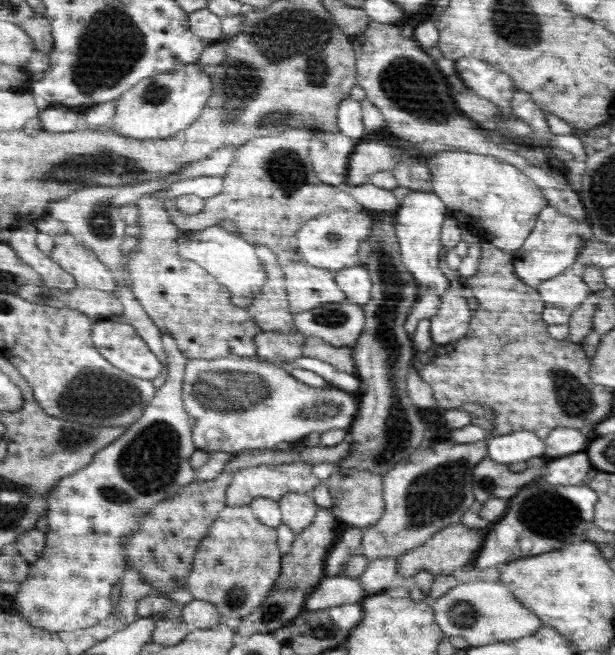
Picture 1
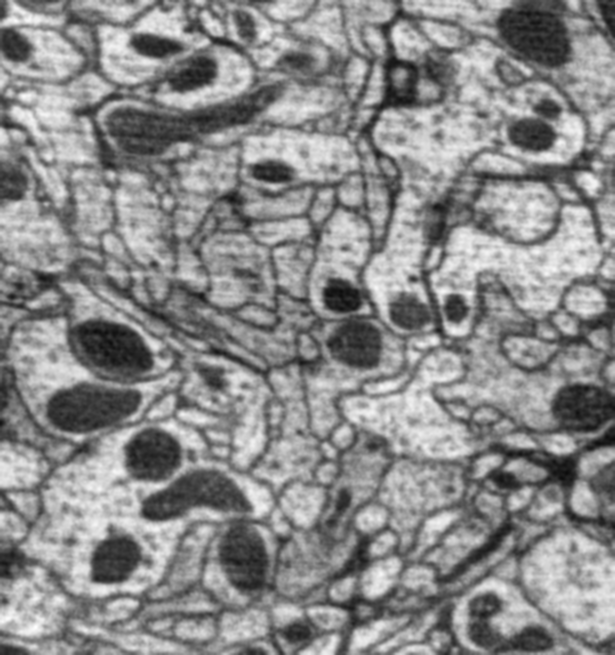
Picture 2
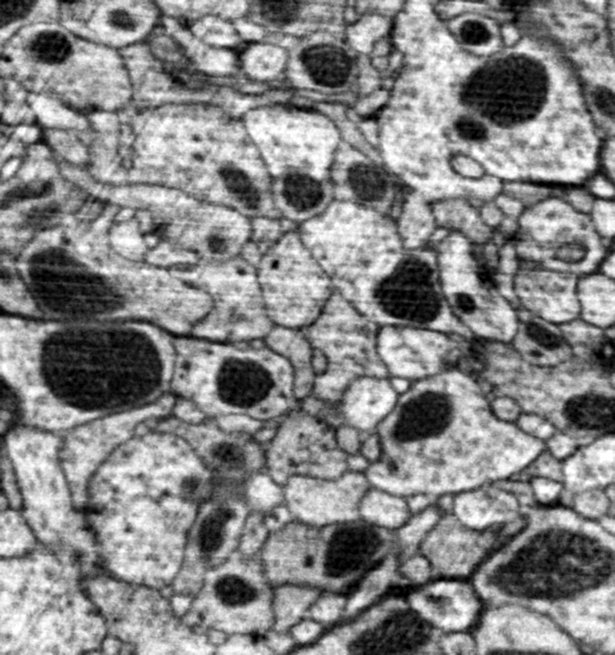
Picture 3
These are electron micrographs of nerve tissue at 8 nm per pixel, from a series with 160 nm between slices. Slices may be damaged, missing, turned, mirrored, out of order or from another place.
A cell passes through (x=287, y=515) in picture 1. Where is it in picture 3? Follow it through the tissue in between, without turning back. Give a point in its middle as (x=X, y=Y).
(x=316, y=502)

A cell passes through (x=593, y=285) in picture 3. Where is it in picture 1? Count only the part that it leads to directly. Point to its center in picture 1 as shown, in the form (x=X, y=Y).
(x=568, y=291)

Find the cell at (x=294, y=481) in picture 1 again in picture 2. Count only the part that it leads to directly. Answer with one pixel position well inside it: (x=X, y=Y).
(x=293, y=457)

